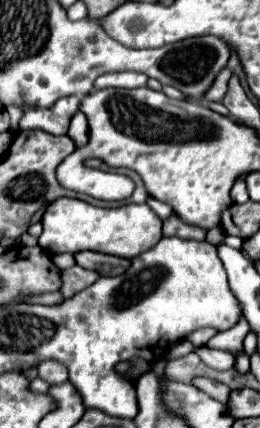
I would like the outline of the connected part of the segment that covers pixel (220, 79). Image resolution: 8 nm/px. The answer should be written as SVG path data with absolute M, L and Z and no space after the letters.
M224 68L218 76L216 76L216 80L214 80L214 84L204 92L204 100L208 100L208 102L220 102L222 98L224 98L224 94L226 94L226 88L228 88L228 80L230 80L230 70L228 68Z

